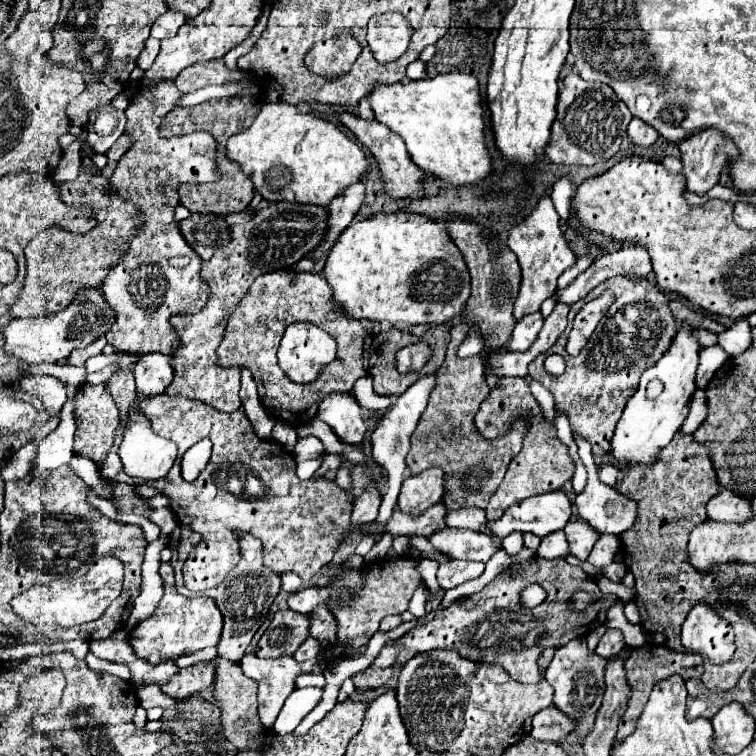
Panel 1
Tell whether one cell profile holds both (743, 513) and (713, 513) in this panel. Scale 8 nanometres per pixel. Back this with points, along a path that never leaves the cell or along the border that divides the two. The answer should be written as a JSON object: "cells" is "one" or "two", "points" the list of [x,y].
{"cells":"one","points":[[729,513]]}

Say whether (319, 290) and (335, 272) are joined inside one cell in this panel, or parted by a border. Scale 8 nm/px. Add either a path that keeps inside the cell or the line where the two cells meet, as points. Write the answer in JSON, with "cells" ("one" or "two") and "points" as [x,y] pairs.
{"cells":"two","points":[[322,273],[326,277],[328,284],[332,287],[334,300],[343,307],[345,313],[349,317],[363,321]]}

